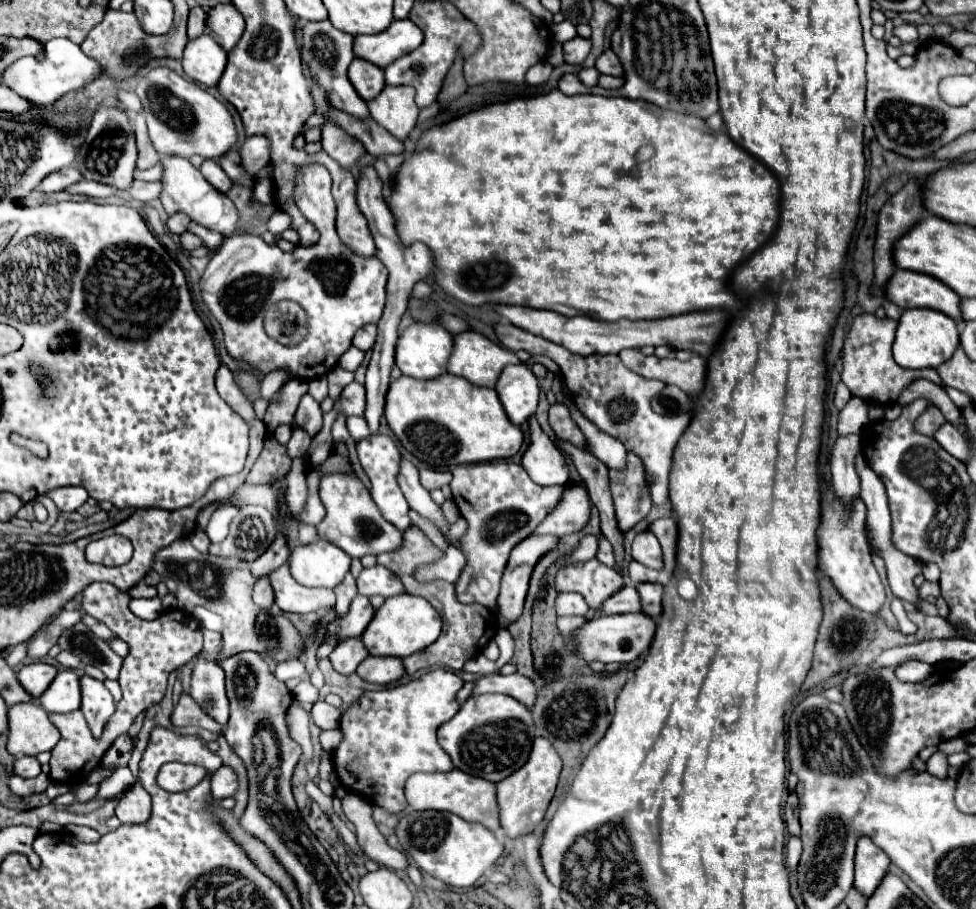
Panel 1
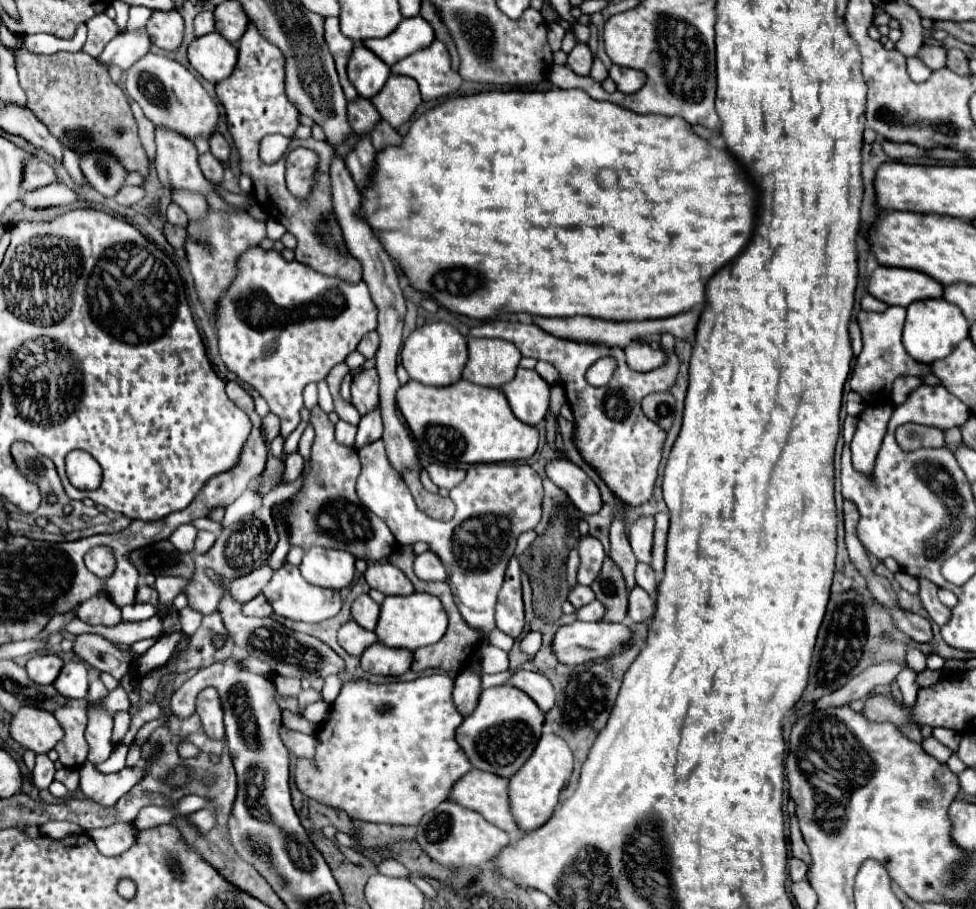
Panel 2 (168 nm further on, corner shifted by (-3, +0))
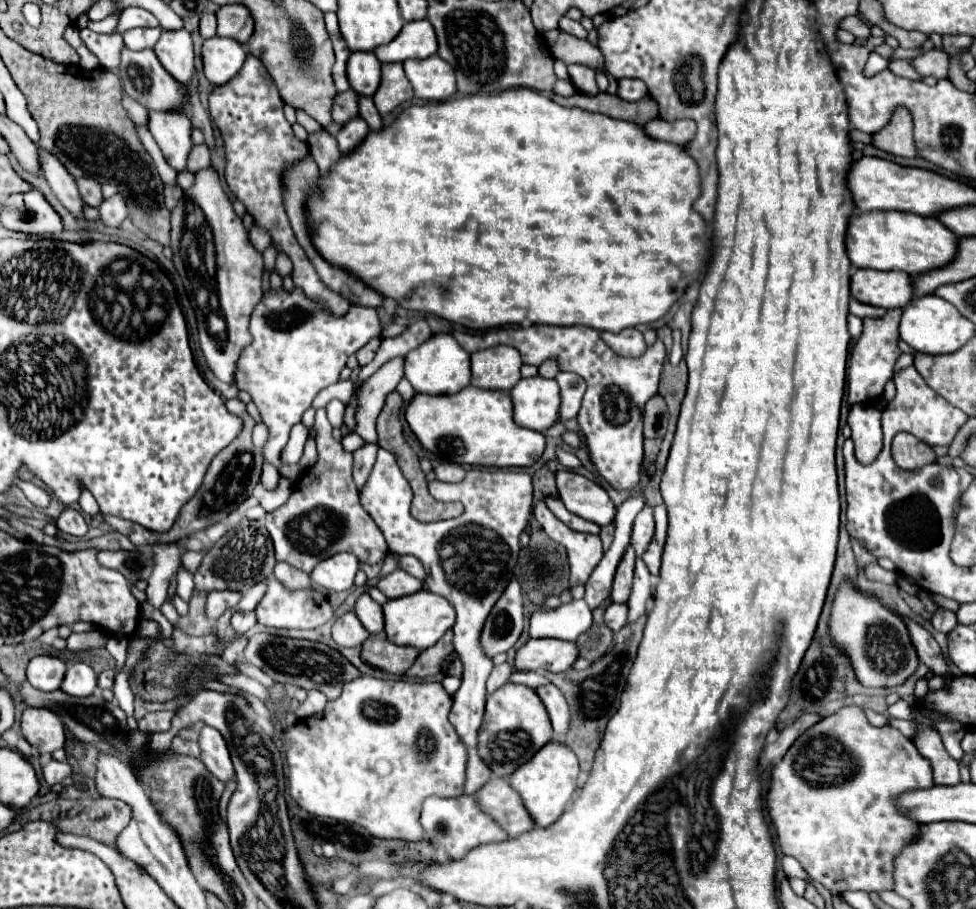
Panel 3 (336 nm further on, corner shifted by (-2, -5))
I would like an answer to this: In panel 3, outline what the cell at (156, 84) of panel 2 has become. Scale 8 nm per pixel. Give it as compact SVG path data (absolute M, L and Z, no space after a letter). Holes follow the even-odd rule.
M127 46L121 48L121 64L117 68L117 76L121 78L123 90L125 94L129 94L133 100L137 100L139 104L143 104L147 110L177 110L183 108L187 104L187 88L181 88L181 84L177 80L173 80L165 68L161 66L161 62L157 60L153 50L139 50L133 52Z

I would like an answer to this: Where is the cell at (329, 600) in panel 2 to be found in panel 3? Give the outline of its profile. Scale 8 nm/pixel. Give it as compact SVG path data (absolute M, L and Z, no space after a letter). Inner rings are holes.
M267 578L267 590L261 602L255 608L257 622L269 628L297 628L297 630L309 630L319 628L325 622L333 618L333 610L327 602L327 596L321 592L315 592L313 588L301 590L301 592L287 592L275 578Z

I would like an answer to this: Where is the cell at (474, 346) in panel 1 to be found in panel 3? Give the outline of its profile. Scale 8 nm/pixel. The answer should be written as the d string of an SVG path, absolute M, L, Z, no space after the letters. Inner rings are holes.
M493 346L471 354L473 386L489 390L511 390L521 380L521 356L513 346Z

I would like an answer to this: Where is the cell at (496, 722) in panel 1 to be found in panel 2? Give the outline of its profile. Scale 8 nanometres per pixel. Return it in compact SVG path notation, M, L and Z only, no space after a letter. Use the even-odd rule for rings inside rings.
M510 685L490 687L480 693L474 713L466 717L464 723L456 729L456 741L476 769L508 779L532 755L540 739L542 721L544 713L524 691Z

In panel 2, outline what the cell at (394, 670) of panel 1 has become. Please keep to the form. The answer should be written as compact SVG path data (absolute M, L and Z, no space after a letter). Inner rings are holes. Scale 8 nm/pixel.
M382 643L370 645L360 657L362 669L374 675L404 675L412 665L412 651L408 649L390 649Z

